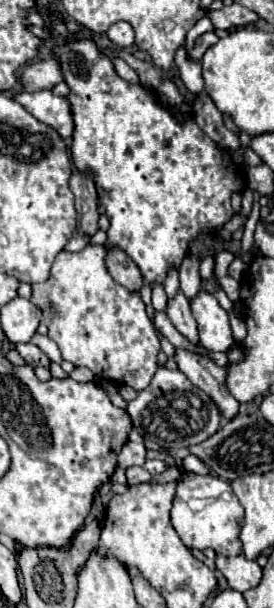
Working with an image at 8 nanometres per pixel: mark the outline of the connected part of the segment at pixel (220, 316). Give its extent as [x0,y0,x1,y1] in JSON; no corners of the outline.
[190,290,234,352]

